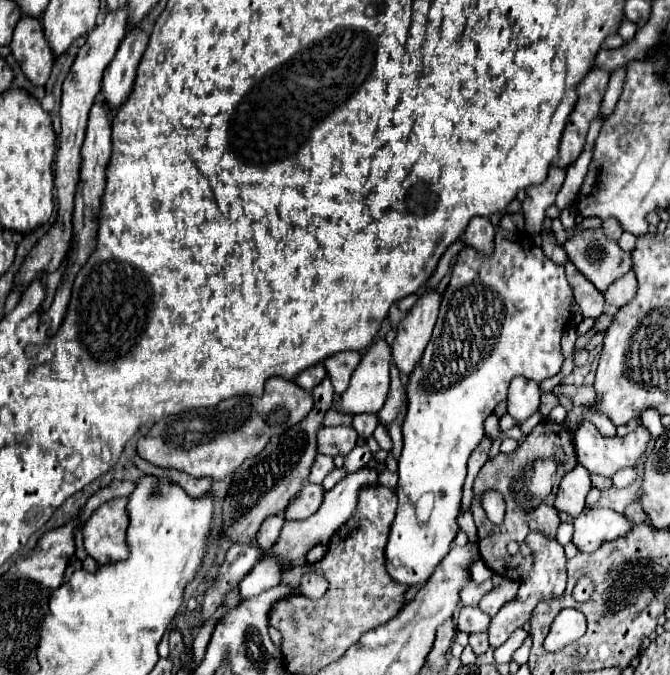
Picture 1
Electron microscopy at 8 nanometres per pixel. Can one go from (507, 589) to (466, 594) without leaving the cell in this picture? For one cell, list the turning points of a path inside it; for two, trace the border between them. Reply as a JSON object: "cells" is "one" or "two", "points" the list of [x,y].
{"cells":"two","points":[[478,606],[479,601],[484,597],[485,591],[491,590],[493,587]]}

